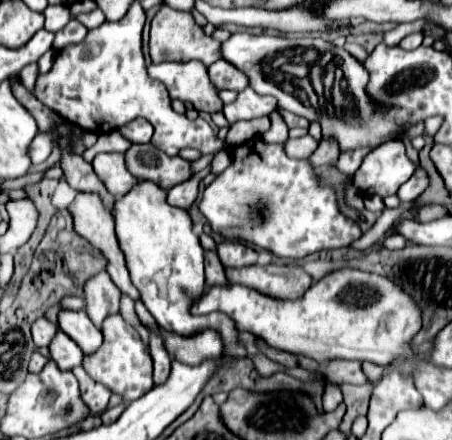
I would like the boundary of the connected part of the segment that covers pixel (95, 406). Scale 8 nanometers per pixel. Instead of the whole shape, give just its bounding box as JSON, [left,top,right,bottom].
[72,367,112,415]

